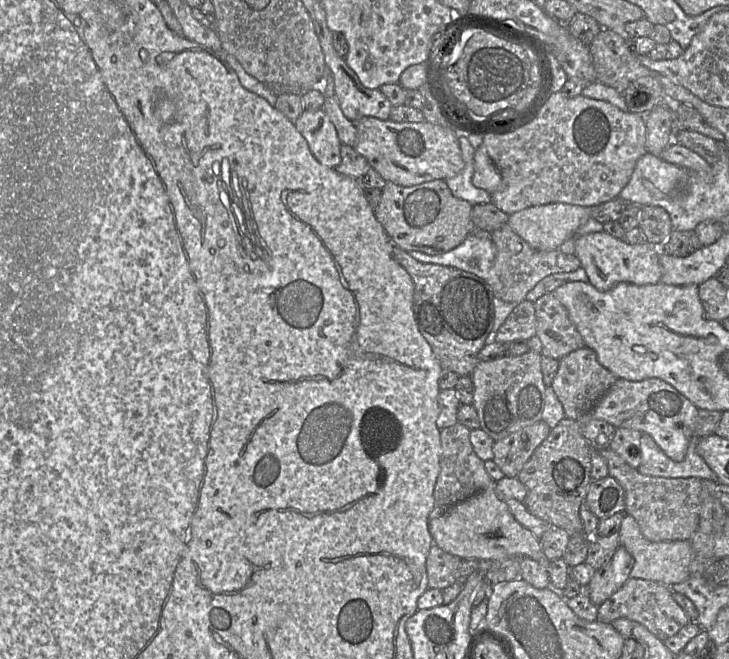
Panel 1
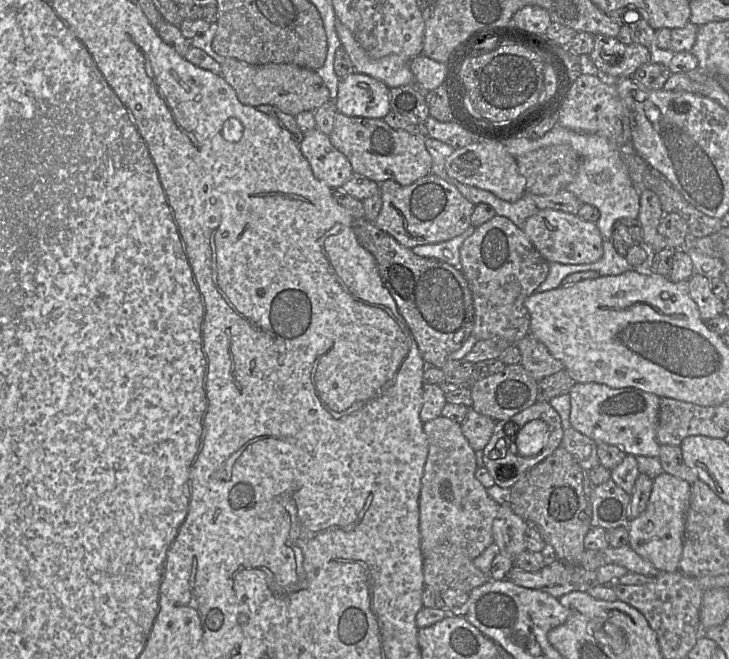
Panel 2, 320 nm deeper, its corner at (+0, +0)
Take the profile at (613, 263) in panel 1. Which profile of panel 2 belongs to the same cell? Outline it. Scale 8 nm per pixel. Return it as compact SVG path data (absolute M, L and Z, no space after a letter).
M539 209L527 218L522 230L535 249L549 263L588 264L598 261L603 255L604 239L596 223L585 221L577 214L553 209Z

